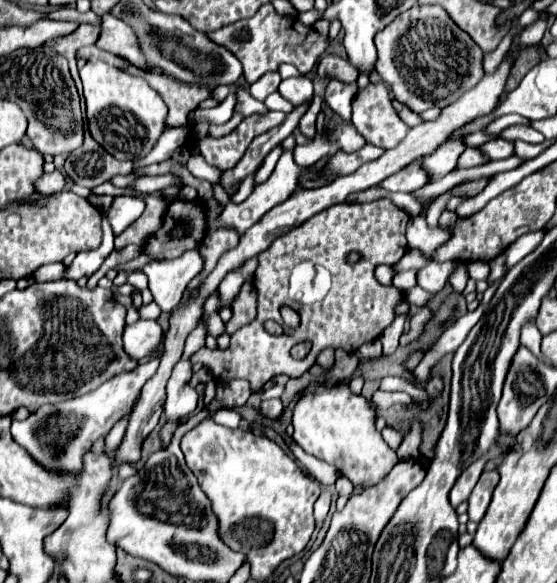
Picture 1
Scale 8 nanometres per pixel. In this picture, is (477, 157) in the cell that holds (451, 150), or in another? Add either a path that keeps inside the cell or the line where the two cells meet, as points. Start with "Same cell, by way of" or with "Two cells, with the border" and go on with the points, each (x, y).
Two cells, with the border (457, 168), (458, 159), (460, 158), (460, 155), (462, 155), (462, 153), (467, 149), (467, 147)

